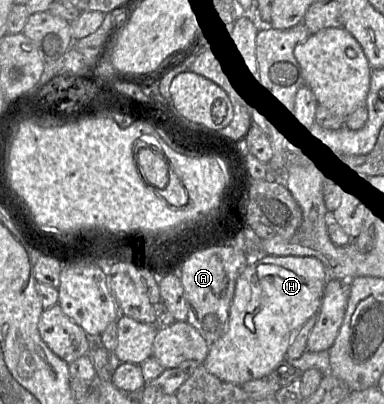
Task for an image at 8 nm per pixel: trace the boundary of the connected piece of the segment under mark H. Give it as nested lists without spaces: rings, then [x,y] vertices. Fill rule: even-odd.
[[[264,256],[261,259],[251,259],[236,281],[228,329],[221,338],[210,344],[202,365],[220,380],[237,386],[253,379],[268,377],[286,359],[288,347],[303,325],[319,312],[327,280],[328,274],[323,263],[315,257]]]

